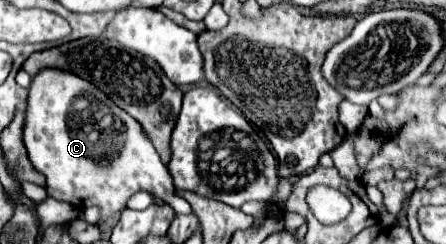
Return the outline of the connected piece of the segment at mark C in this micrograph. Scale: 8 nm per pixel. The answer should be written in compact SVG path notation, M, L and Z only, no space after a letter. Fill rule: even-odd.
M45 68L43 72L37 72L33 76L27 96L23 144L27 148L33 168L47 178L47 192L51 198L81 208L99 206L103 220L107 220L115 212L121 212L127 200L139 190L153 192L163 202L171 204L177 214L193 212L191 204L185 198L175 196L173 178L167 166L161 162L151 140L143 138L141 124L133 120L127 112L123 112L113 100L109 100L105 92L99 92L99 88L75 76L73 72L59 72L59 68Z

